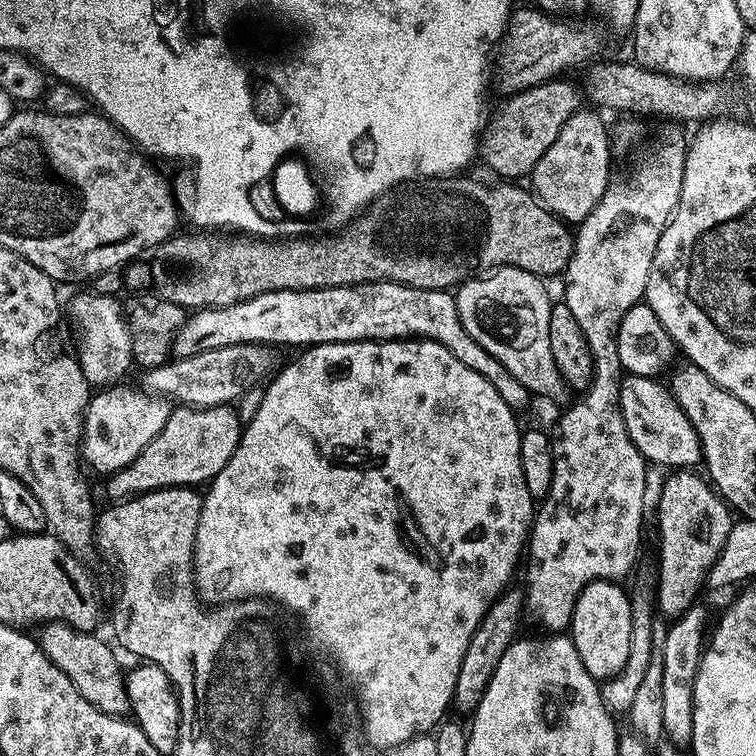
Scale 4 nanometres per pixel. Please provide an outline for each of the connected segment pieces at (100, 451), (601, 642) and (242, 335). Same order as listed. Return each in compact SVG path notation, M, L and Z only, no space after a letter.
M108 386L97 391L100 393L89 399L88 410L84 413L83 455L89 465L92 463L105 474L118 472L132 464L141 450L162 430L162 426L166 426L170 411L169 401L163 395L116 387Z
M595 580L587 584L576 599L572 611L570 635L582 658L582 666L597 681L603 682L610 676L617 676L630 658L630 602L629 593L620 589L619 583L611 580Z
M370 280L363 284L342 284L338 286L330 286L329 288L302 288L294 290L290 288L273 288L271 292L262 292L257 296L252 296L248 300L239 300L233 304L226 304L220 307L198 308L187 313L188 316L184 321L179 321L178 327L175 329L172 340L172 356L183 358L185 356L193 356L199 352L206 350L214 350L222 346L230 344L262 344L265 346L276 344L304 344L300 346L315 346L317 344L346 344L349 342L359 342L361 340L398 340L401 338L423 338L425 340L436 340L442 346L446 346L454 354L454 358L458 358L458 362L462 362L466 366L470 366L478 374L482 374L482 378L486 378L486 382L496 385L500 380L501 374L506 374L506 366L502 366L502 362L498 362L498 358L491 356L486 350L482 350L482 346L478 346L478 342L474 342L474 338L470 338L470 334L466 334L466 330L462 326L462 322L458 318L458 310L456 309L456 298L451 291L441 290L438 288L411 288L408 284L397 284L395 280Z

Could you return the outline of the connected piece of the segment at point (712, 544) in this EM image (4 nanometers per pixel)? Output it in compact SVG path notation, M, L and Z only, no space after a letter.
M676 470L671 475L660 492L660 581L654 584L654 604L659 615L677 618L697 603L700 587L726 546L734 516L729 505L693 471Z

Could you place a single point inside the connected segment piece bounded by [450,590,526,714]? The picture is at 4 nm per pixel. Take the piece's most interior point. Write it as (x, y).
(497, 630)

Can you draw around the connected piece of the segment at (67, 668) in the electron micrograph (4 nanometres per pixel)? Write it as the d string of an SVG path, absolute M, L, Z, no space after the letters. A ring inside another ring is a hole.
M48 626L43 629L42 647L45 654L55 662L74 682L78 694L86 698L98 710L111 716L123 717L129 711L130 703L126 695L126 676L120 673L116 656L92 632L78 632L67 626Z

